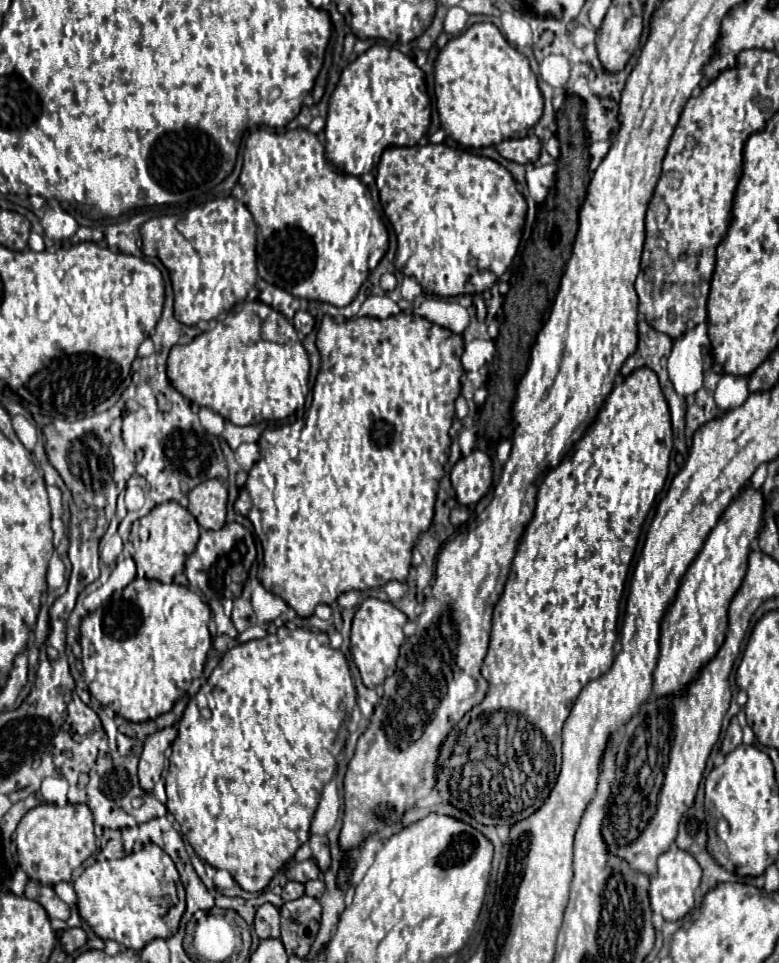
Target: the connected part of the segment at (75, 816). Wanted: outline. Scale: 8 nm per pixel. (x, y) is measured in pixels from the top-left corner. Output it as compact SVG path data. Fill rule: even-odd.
M42 803L28 811L16 829L16 849L18 849L18 863L22 871L42 885L58 885L62 881L70 881L72 873L96 851L96 835L94 835L94 821L92 811L84 805L52 805Z

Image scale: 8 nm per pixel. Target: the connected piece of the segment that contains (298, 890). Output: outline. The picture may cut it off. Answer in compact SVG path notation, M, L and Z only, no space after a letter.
M290 881L290 883L286 883L284 889L282 889L282 899L284 899L284 901L294 901L294 899L298 899L298 897L302 897L302 895L304 895L304 885L302 885L302 883Z

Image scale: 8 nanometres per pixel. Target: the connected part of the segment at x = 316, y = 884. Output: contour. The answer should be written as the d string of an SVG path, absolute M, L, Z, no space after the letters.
M322 879L308 881L308 883L306 883L306 895L314 897L314 899L320 899L320 897L322 897L322 893L324 893L324 889L326 889L326 885L324 885L324 881L322 881Z

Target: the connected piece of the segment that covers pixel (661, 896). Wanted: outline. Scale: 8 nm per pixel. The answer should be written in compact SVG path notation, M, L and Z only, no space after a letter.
M672 845L658 857L658 875L650 879L652 911L660 913L666 921L680 921L694 907L694 891L700 885L700 877L702 871L698 861L688 851L680 851L676 845Z

